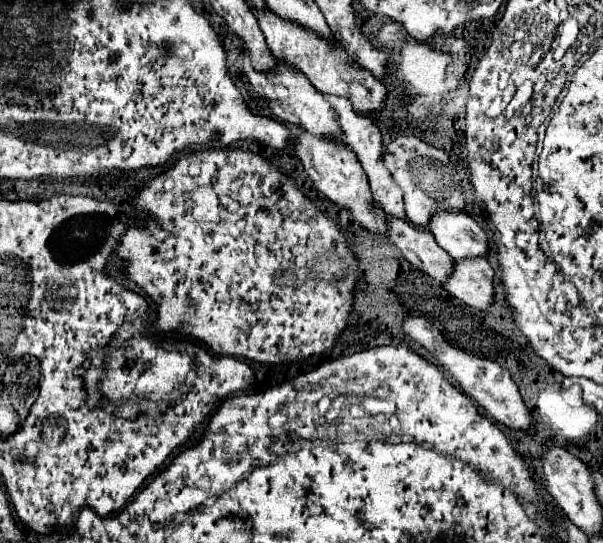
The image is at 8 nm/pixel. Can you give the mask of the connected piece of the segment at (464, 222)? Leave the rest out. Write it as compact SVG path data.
M436 210L428 228L454 260L488 254L486 232L462 210Z

